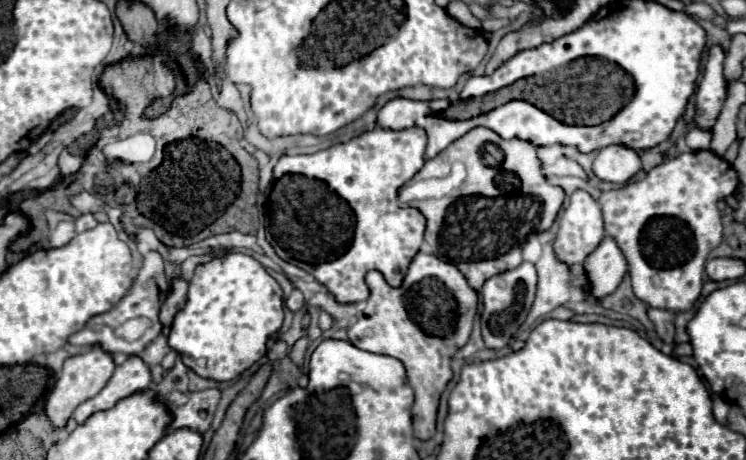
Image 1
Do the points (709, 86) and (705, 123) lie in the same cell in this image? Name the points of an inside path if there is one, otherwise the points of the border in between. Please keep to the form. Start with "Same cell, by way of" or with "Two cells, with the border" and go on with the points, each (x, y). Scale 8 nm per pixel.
Same cell, by way of (713, 104)

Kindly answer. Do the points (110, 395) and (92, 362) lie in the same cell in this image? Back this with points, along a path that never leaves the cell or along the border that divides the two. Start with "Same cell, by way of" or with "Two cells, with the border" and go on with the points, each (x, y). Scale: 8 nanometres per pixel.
Two cells, with the border (72, 417), (80, 403), (84, 403), (84, 401), (92, 399), (92, 397), (100, 393), (105, 384), (110, 380), (110, 377), (112, 377), (117, 363)

